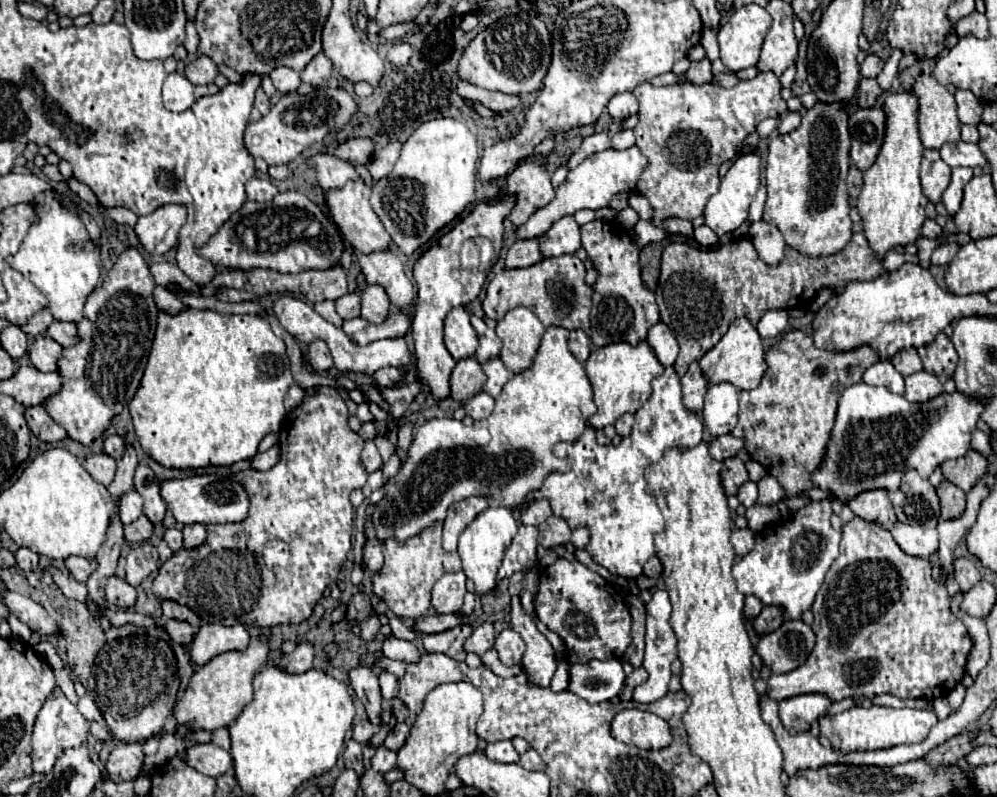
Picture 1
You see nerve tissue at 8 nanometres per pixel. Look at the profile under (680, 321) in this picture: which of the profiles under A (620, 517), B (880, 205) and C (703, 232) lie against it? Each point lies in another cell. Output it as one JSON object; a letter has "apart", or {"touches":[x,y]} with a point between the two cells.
{"A":{"touches":[676,371]},"B":{"touches":[870,246]},"C":{"touches":[707,247]}}

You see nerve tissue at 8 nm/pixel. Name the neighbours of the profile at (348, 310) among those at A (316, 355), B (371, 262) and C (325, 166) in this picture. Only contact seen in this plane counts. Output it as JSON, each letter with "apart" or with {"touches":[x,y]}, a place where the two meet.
{"A":"apart","B":{"touches":[364,278]},"C":"apart"}

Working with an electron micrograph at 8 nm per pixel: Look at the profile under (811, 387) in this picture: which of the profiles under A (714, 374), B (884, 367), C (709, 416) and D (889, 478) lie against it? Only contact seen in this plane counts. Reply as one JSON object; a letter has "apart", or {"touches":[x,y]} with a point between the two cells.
{"A":{"touches":[762,375]},"B":{"touches":[868,367]},"C":{"touches":[738,411]},"D":{"touches":[832,430]}}

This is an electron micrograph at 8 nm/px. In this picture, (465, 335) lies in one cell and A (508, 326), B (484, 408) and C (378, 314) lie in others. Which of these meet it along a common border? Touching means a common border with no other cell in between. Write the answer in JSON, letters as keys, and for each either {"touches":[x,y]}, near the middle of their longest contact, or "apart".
{"A":"apart","B":"apart","C":"apart"}

